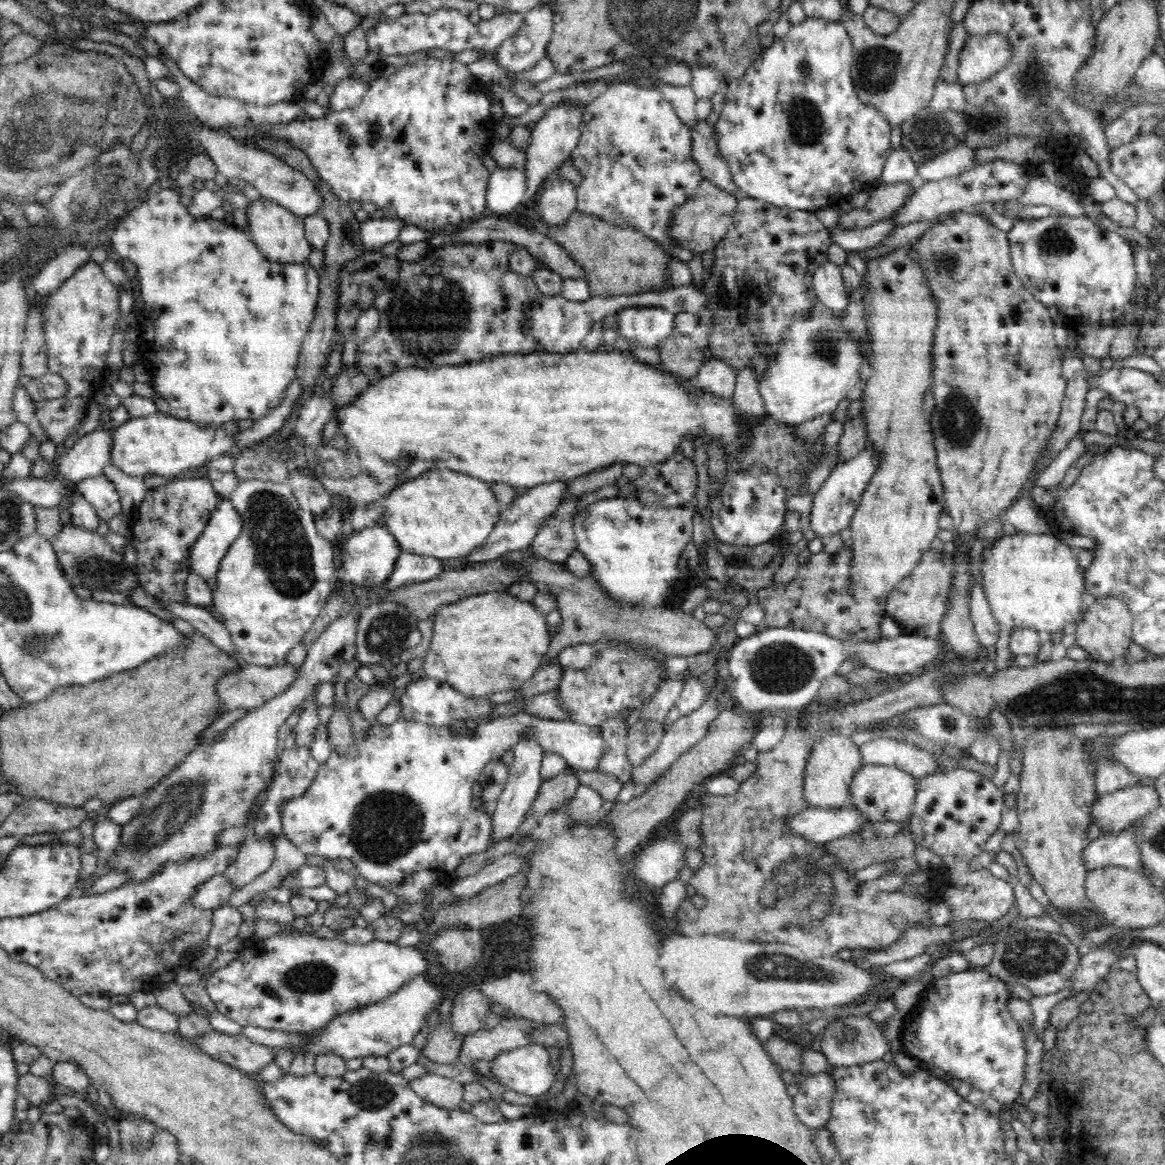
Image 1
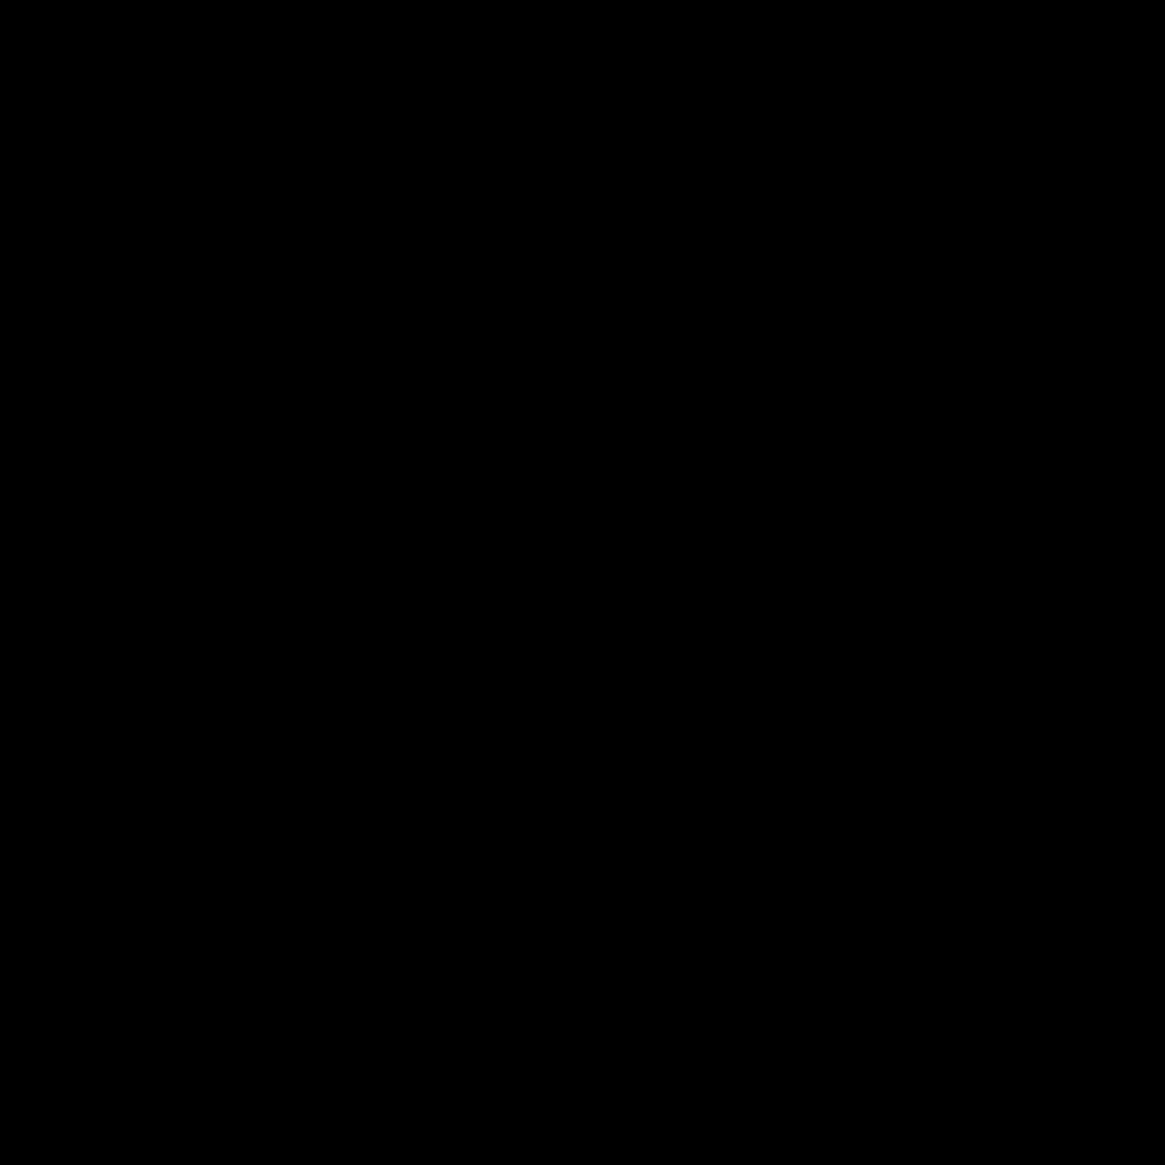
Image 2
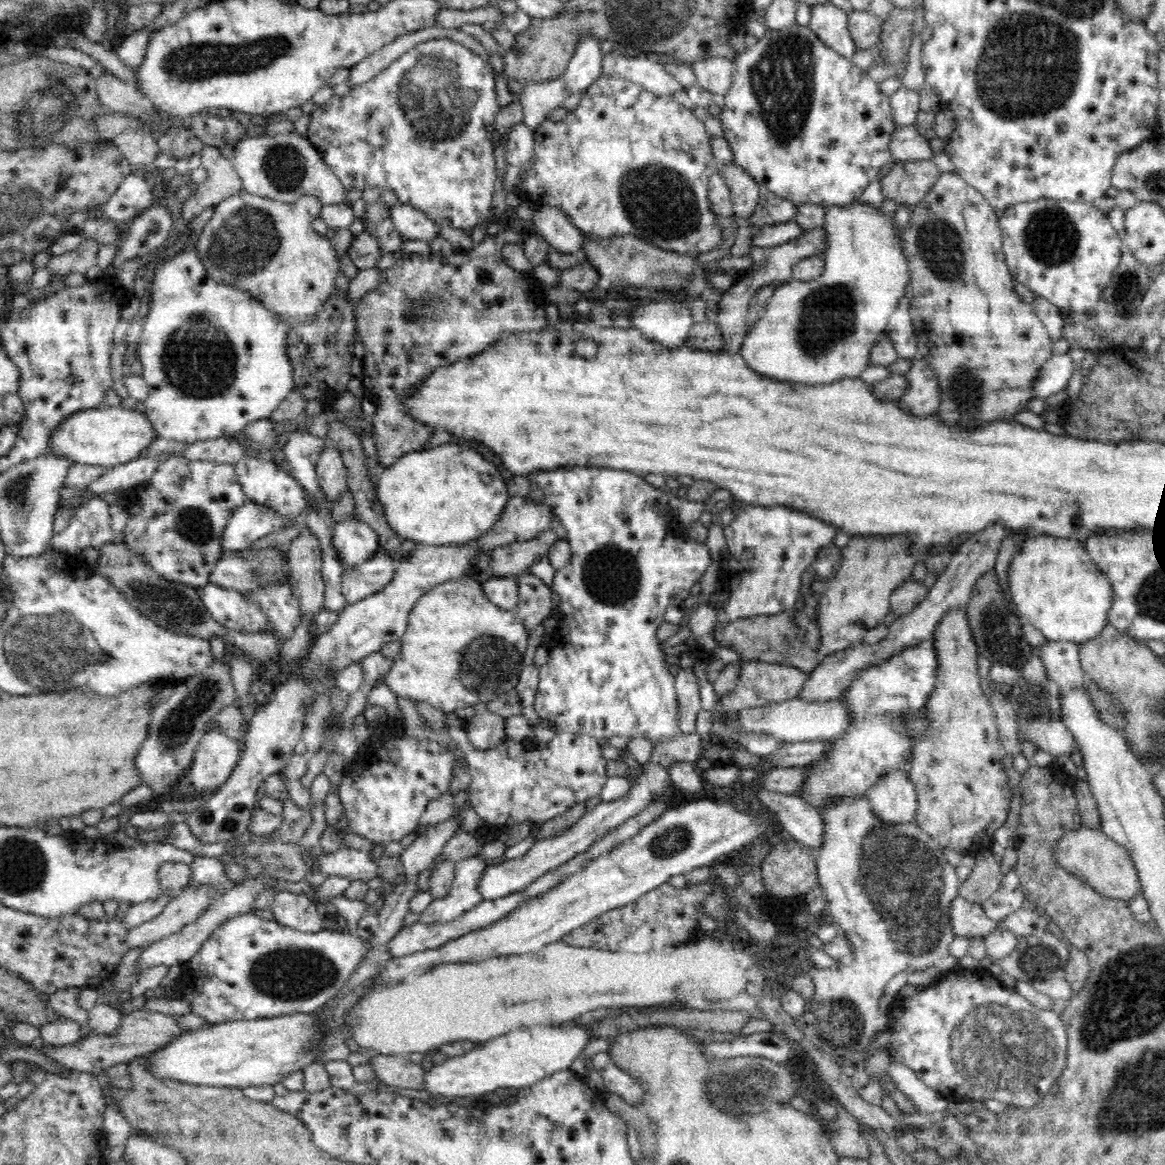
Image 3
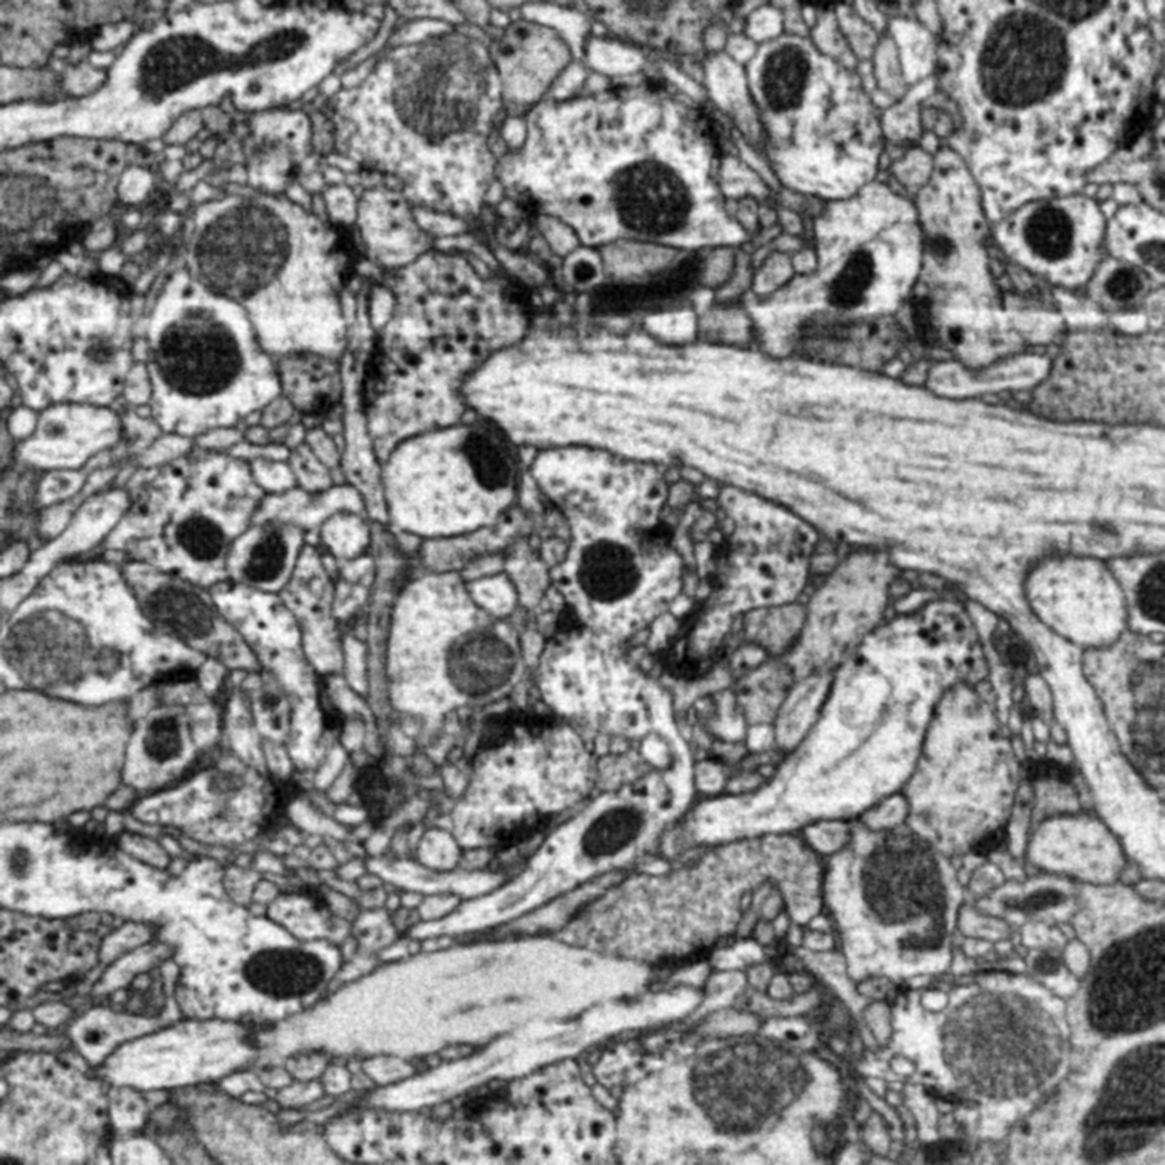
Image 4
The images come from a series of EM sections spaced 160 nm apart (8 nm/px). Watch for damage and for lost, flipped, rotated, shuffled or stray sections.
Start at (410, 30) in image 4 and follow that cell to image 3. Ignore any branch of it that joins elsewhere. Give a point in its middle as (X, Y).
(381, 59)

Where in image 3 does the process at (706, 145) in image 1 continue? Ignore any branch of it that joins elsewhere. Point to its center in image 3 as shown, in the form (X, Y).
(746, 193)

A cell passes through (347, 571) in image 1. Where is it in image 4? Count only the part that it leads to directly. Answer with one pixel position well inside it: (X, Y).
(347, 535)

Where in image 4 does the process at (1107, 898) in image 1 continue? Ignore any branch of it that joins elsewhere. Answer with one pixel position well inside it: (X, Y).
(1082, 846)

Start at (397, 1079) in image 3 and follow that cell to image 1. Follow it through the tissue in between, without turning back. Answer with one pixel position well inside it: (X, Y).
(436, 1089)

